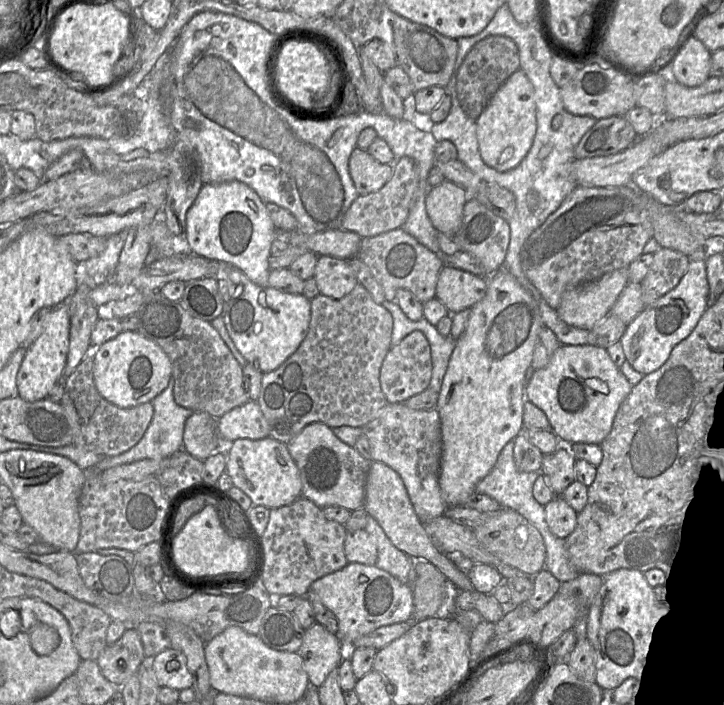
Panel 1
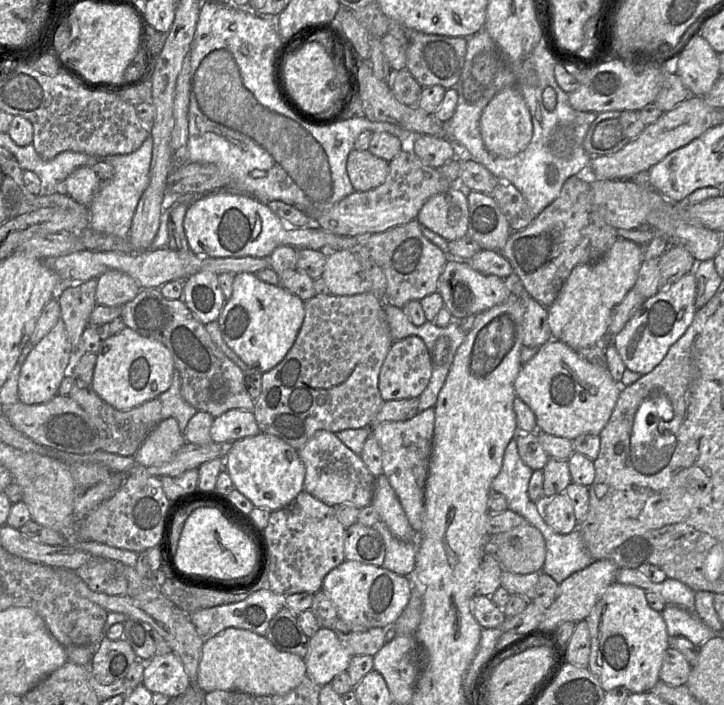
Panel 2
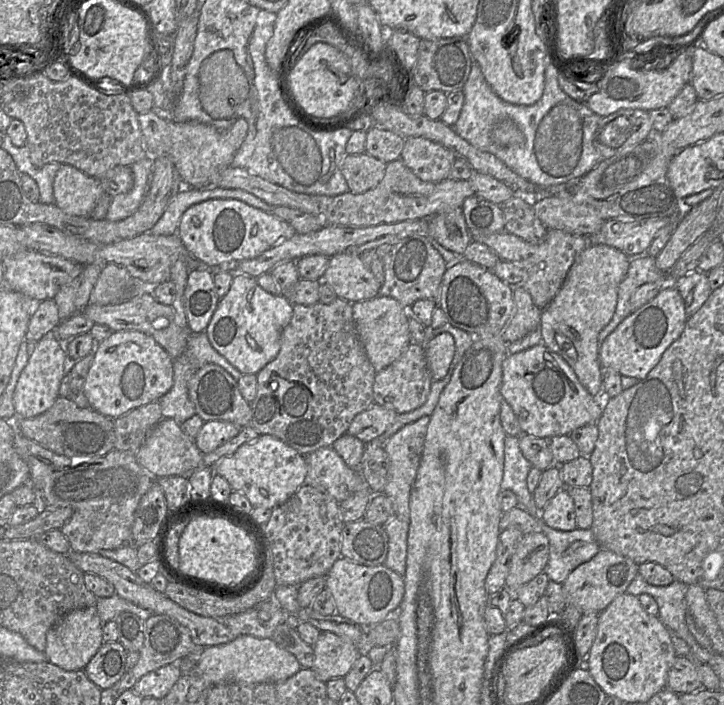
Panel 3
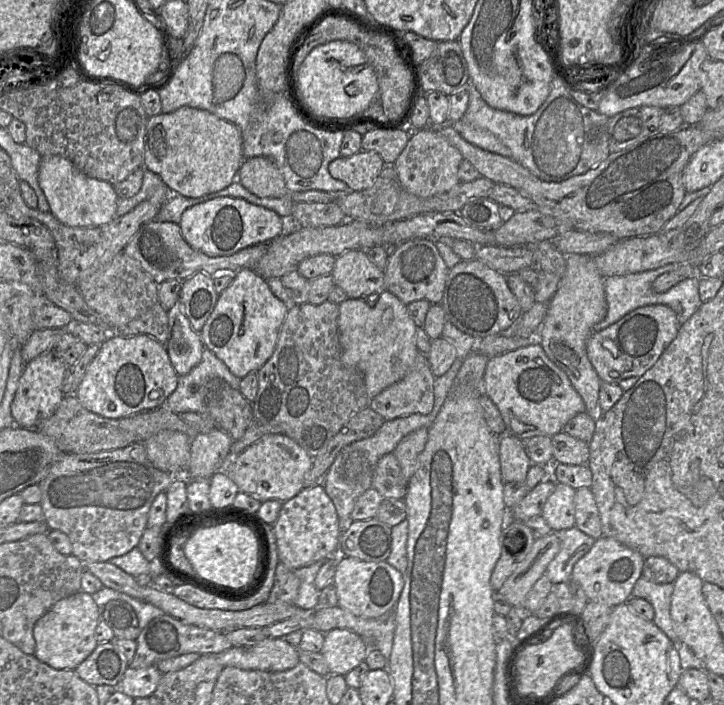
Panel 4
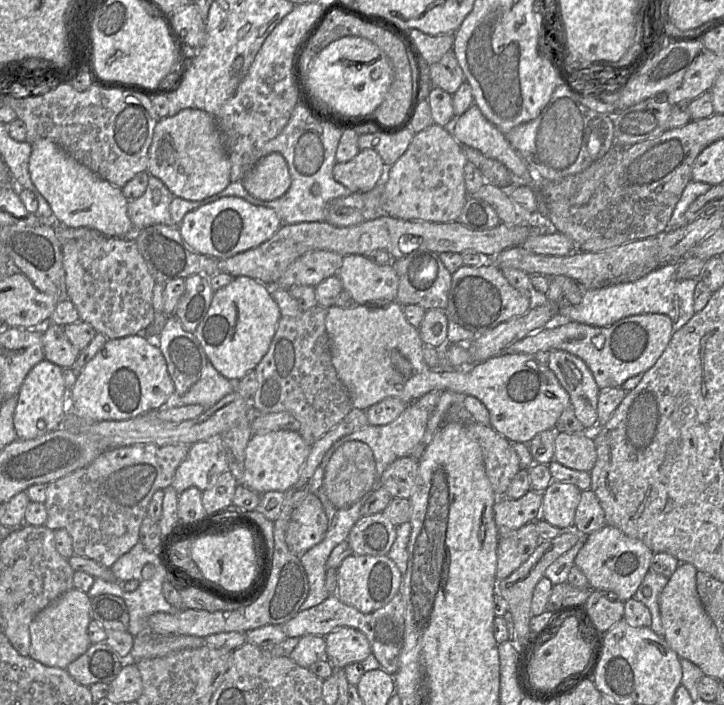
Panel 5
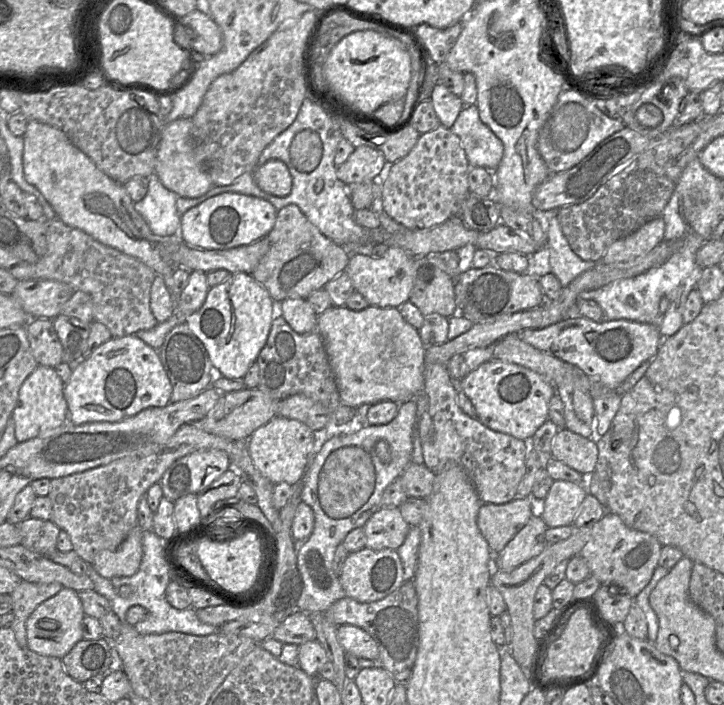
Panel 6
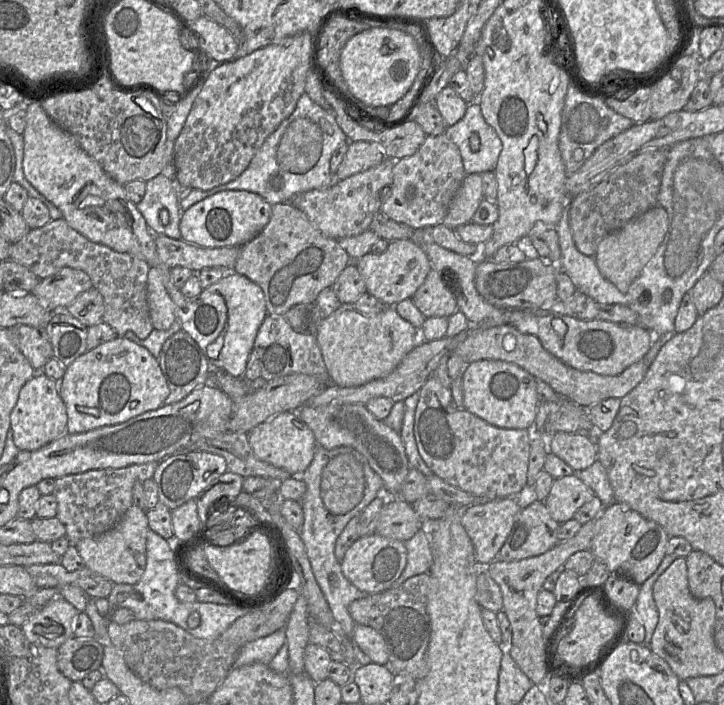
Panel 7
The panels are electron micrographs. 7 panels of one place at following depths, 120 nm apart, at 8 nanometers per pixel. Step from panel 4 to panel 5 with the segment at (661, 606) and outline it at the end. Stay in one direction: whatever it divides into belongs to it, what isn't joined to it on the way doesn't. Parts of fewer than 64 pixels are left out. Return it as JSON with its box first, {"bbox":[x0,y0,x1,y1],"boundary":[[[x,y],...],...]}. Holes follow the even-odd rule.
{"bbox":[633,569,668,637],"boundary":[[[649,569],[633,596],[649,609],[652,619],[650,628],[660,637],[664,637],[664,628],[661,621],[658,597],[668,579],[668,577]]]}

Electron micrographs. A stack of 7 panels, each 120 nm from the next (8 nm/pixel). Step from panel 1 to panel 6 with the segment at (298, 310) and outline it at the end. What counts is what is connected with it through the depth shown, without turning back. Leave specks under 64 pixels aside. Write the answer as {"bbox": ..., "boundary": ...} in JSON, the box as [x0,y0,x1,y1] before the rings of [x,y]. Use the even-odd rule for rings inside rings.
{"bbox":[183,272,277,380],"boundary":[[[237,272],[210,287],[204,304],[183,321],[203,343],[216,373],[242,380],[265,346],[276,313],[277,303],[266,288],[251,274]]]}

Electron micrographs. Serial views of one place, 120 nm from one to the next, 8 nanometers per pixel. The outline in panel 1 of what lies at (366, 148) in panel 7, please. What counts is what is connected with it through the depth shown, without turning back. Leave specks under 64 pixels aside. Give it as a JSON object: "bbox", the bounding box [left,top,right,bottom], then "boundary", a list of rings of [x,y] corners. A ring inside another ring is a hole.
{"bbox":[348,147,393,195],"boundary":[[[358,147],[352,151],[348,166],[359,195],[378,191],[393,175],[393,164],[380,163],[367,150]]]}

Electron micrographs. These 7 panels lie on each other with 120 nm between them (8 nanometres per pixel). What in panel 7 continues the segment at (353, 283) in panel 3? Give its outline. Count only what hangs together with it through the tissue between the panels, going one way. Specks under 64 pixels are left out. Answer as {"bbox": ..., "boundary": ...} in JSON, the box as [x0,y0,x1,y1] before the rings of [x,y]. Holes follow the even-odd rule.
{"bbox":[355,240,432,306],"boundary":[[[411,240],[390,241],[384,253],[367,253],[355,260],[355,264],[365,281],[367,293],[387,306],[395,306],[398,302],[411,298],[432,269],[423,248]]]}

